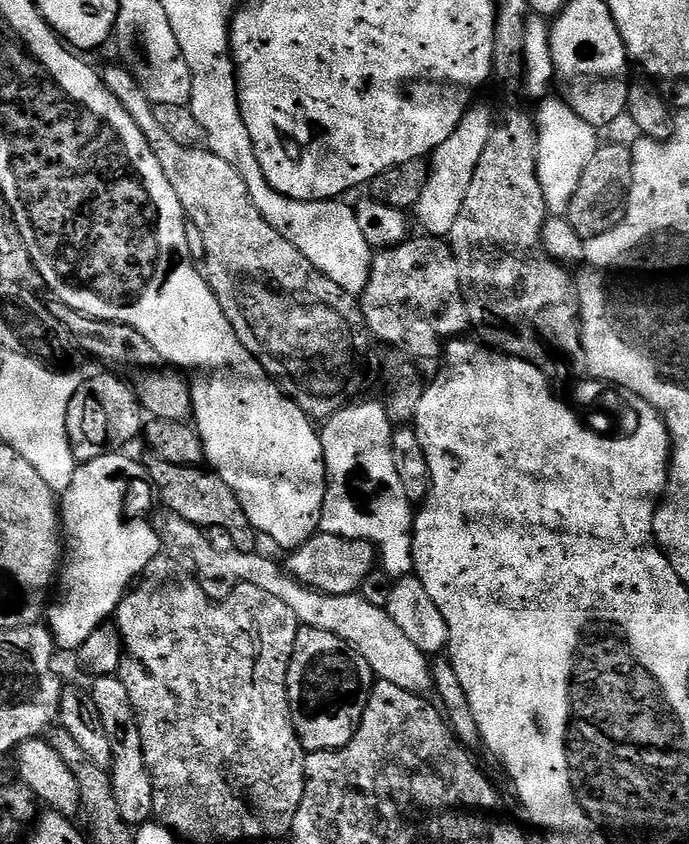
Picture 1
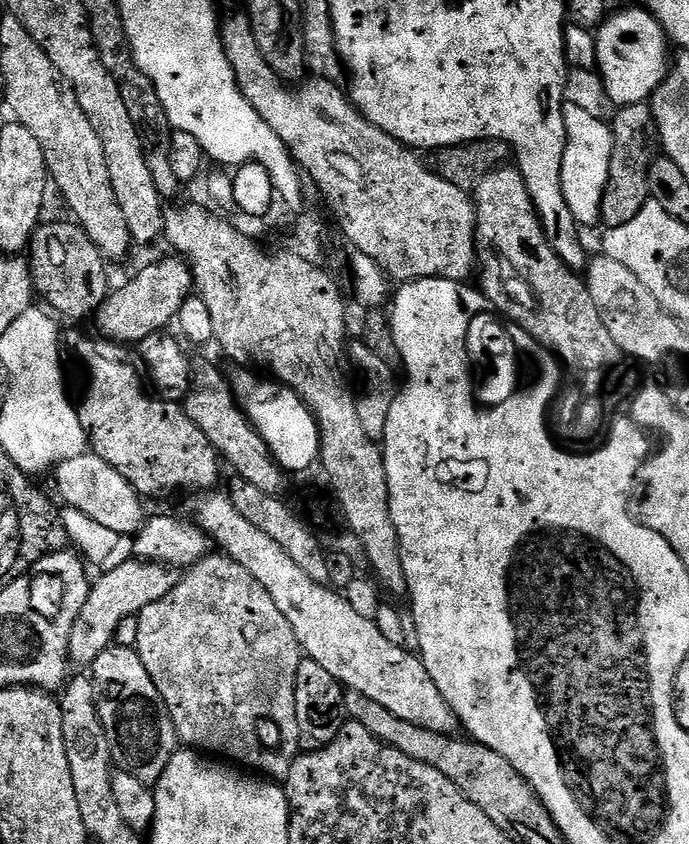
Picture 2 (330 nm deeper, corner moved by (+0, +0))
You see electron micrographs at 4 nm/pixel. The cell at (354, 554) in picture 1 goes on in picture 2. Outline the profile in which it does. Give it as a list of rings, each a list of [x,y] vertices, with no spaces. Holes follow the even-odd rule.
[[[131,559],[125,564],[117,563],[109,567],[105,571],[109,572],[97,584],[95,581],[89,587],[86,606],[82,606],[74,622],[74,630],[70,630],[68,658],[73,665],[91,666],[98,654],[113,647],[118,626],[122,626],[126,618],[139,616],[142,610],[146,610],[146,606],[150,606],[150,602],[158,602],[166,598],[170,590],[174,590],[178,581],[177,569],[170,568],[167,564],[149,564],[147,560]]]

